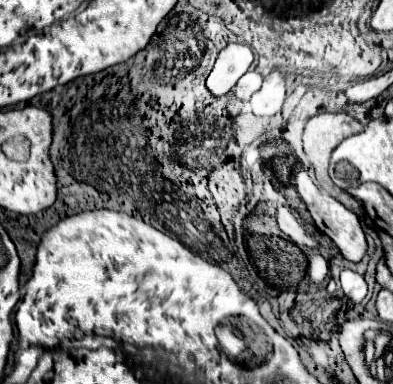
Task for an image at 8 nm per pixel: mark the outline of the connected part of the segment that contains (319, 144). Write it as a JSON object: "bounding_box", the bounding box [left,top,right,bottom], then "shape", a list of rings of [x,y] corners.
{"bounding_box":[304,112,364,218],"shape":[[[338,112],[338,114],[318,114],[318,116],[310,118],[308,124],[306,124],[306,128],[304,128],[304,152],[308,154],[308,158],[310,158],[310,162],[312,162],[314,170],[316,170],[316,178],[318,178],[320,186],[322,186],[330,196],[334,196],[338,202],[342,202],[346,208],[358,212],[360,218],[364,218],[360,204],[358,204],[352,196],[348,196],[344,190],[340,190],[340,188],[330,180],[330,176],[328,176],[328,162],[330,162],[332,150],[334,150],[344,138],[348,138],[348,136],[352,136],[352,134],[356,134],[356,132],[362,132],[362,130],[364,130],[364,126],[362,126],[356,118],[352,118],[350,114],[346,114],[346,112]]]}

